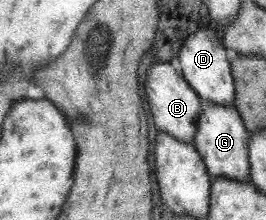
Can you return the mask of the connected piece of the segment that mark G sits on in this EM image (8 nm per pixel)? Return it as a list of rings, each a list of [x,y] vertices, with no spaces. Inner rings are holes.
[[[202,101],[202,114],[199,114],[198,134],[195,134],[194,147],[207,165],[212,177],[225,177],[239,182],[250,182],[249,133],[243,124],[241,114],[234,105],[218,105]]]

